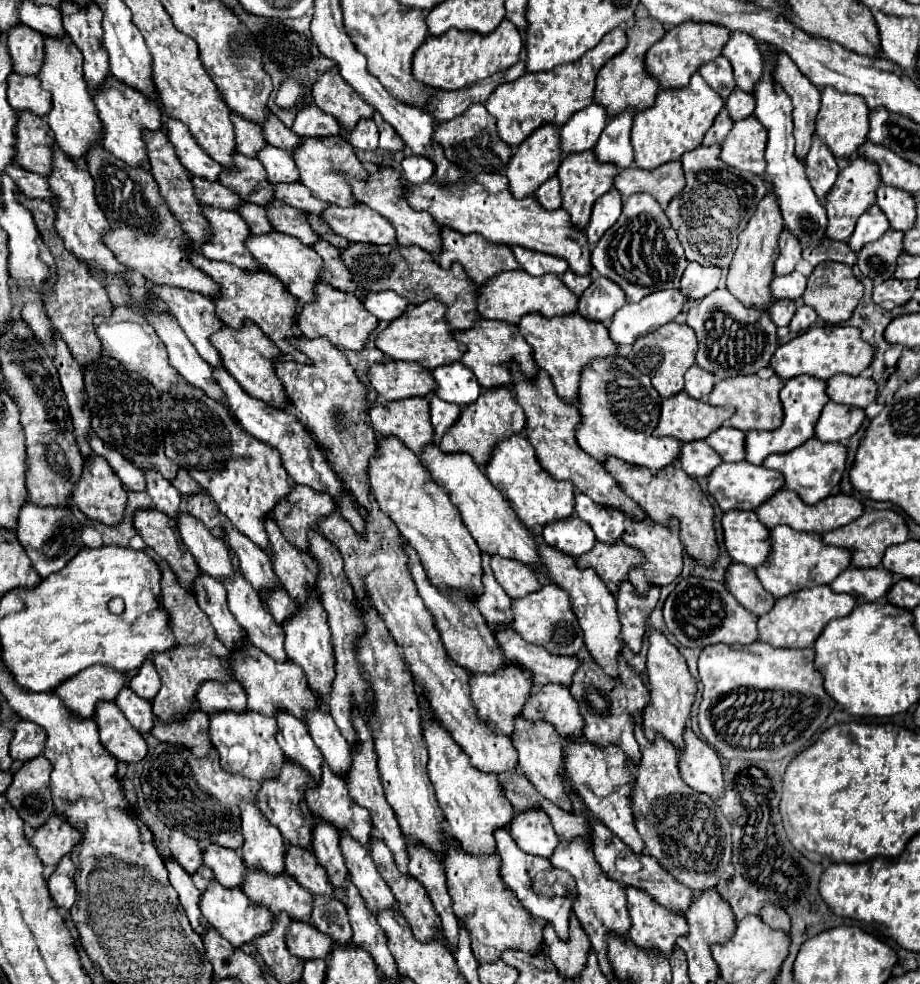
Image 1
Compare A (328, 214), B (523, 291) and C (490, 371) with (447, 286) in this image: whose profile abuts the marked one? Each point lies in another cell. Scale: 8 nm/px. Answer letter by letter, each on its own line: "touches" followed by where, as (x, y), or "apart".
A: touches (374, 243)
B: touches (475, 302)
C: touches (468, 328)

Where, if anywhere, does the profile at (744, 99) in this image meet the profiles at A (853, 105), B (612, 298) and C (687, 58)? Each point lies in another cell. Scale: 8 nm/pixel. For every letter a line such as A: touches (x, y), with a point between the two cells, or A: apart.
A: apart
B: apart
C: apart

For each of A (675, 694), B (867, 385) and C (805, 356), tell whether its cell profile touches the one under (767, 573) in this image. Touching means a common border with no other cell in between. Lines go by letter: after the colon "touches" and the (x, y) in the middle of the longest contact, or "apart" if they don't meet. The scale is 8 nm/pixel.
A: apart
B: apart
C: apart

